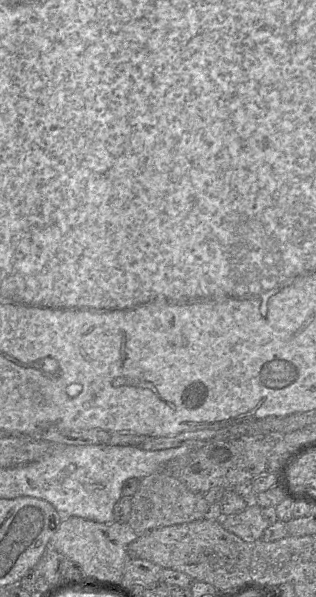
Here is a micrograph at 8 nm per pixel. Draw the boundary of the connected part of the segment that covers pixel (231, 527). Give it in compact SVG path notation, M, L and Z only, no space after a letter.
M250 503L240 513L222 516L223 527L249 544L260 540L264 530L270 525L262 515L262 507Z

